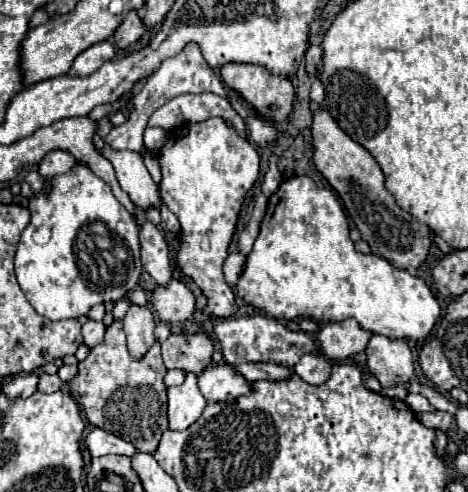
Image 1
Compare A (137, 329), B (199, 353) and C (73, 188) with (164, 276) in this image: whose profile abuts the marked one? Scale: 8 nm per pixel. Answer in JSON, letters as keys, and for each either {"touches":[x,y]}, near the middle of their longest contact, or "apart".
{"A":"apart","B":"apart","C":{"touches":[139,247]}}

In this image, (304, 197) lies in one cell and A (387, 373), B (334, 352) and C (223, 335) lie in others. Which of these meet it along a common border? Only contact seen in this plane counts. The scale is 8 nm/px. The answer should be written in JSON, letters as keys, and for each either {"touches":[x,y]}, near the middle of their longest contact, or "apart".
{"A":{"touches":[389,337]},"B":{"touches":[355,320]},"C":{"touches":[271,316]}}

